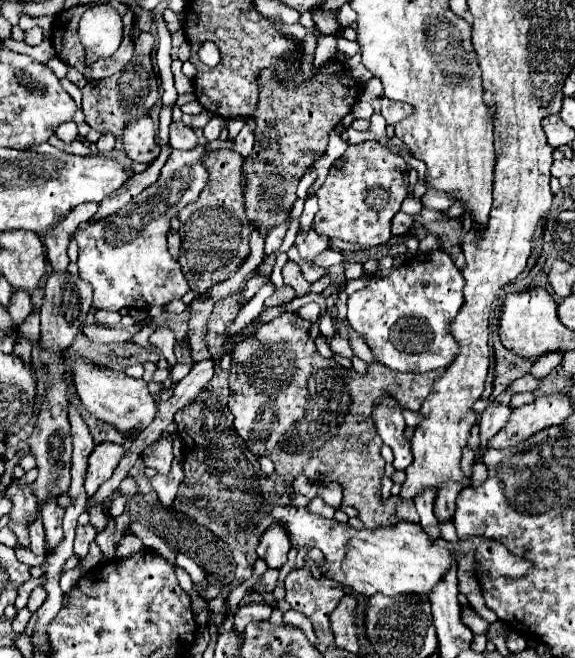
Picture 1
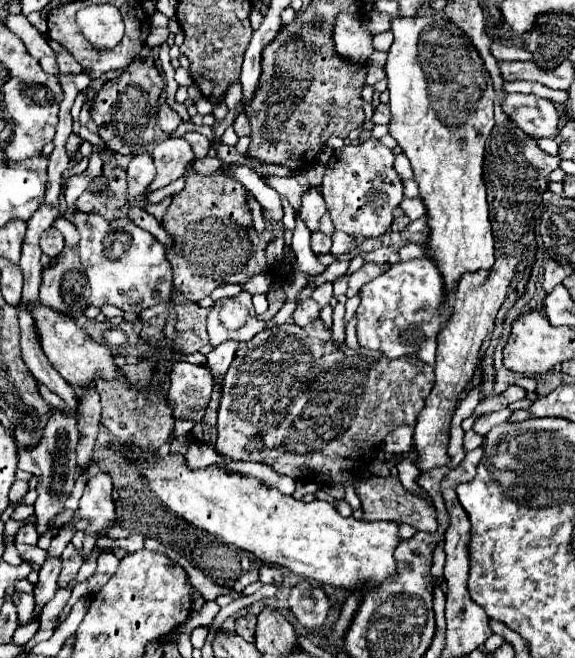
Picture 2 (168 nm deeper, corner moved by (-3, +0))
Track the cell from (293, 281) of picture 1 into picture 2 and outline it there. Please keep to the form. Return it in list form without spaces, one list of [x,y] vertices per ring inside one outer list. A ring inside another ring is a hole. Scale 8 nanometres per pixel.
[[[307,298],[303,304],[297,306],[297,310],[293,312],[293,322],[301,328],[305,328],[307,324],[311,324],[313,320],[317,320],[319,316],[319,304],[313,302],[311,298]]]

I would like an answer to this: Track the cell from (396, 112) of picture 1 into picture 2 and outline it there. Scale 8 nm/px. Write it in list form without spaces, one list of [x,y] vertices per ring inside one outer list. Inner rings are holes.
[[[379,104],[371,116],[371,122],[373,124],[387,124],[387,120],[391,118],[391,112],[389,112],[389,106],[387,104]]]

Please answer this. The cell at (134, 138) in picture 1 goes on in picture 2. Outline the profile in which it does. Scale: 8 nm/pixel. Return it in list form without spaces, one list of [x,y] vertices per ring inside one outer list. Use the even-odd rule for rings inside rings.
[[[149,154],[133,156],[127,168],[127,194],[135,200],[143,198],[153,178],[155,178],[155,166],[153,166],[151,156]]]

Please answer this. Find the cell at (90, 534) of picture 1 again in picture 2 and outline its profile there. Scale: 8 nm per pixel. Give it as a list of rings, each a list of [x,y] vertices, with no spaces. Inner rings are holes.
[[[67,544],[67,548],[63,550],[63,556],[61,556],[61,574],[59,574],[59,580],[57,580],[57,588],[65,588],[69,586],[69,582],[75,578],[75,574],[79,572],[83,560],[79,558],[77,550],[73,544]]]

